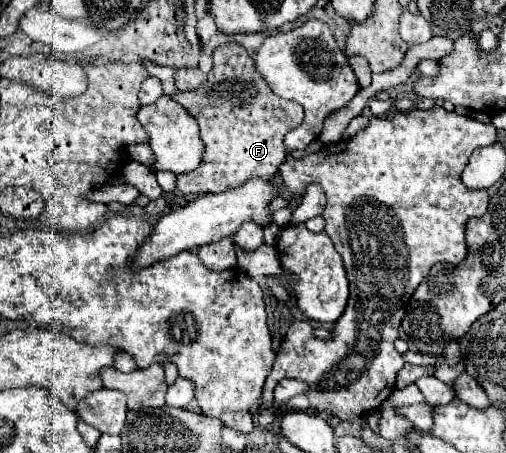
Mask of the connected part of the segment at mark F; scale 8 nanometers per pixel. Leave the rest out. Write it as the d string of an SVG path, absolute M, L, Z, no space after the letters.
M228 42L222 44L214 50L214 66L208 74L208 80L192 90L192 92L178 92L176 96L172 96L178 104L182 104L196 120L200 126L200 138L206 144L204 156L200 166L194 172L188 174L180 174L178 176L178 190L182 194L218 194L218 192L226 192L230 188L240 188L242 184L246 184L252 178L262 178L262 180L272 180L280 168L280 164L286 160L286 150L284 150L284 136L294 130L302 118L304 118L304 110L288 100L278 98L276 94L272 94L272 90L268 88L266 80L256 72L254 68L254 60L252 56L246 52L244 46Z

